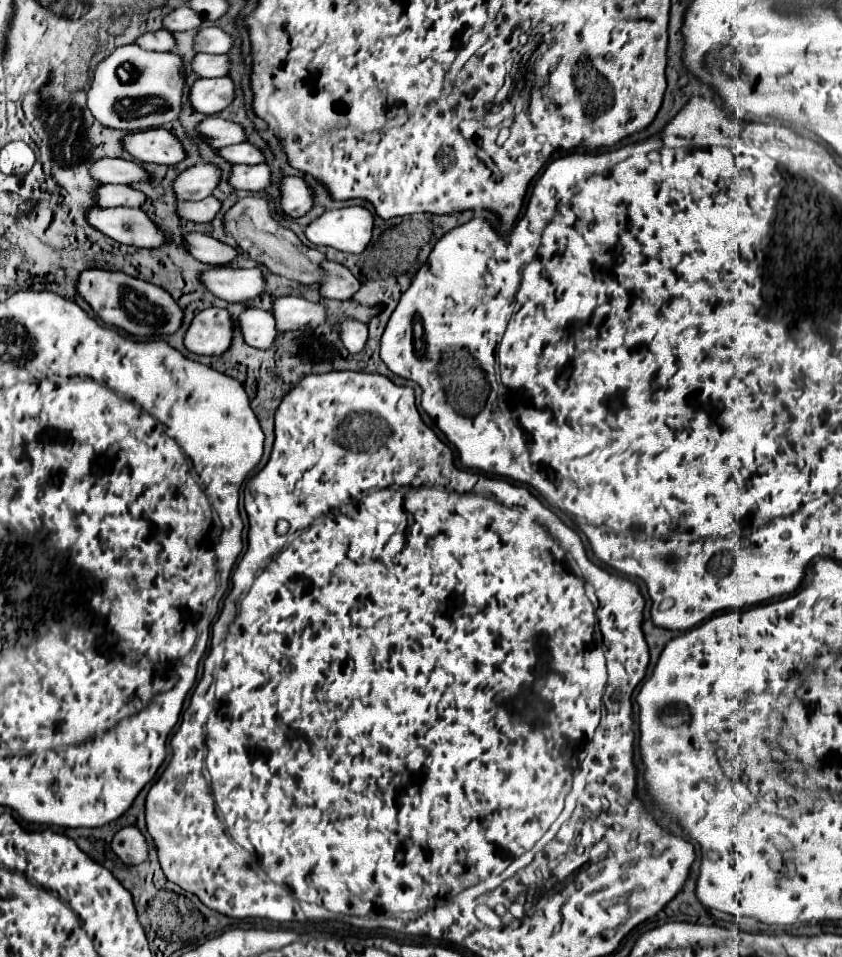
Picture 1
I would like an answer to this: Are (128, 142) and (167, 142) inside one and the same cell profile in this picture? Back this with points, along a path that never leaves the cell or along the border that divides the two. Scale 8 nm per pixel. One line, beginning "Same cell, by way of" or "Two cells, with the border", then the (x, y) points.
Same cell, by way of (156, 147)

